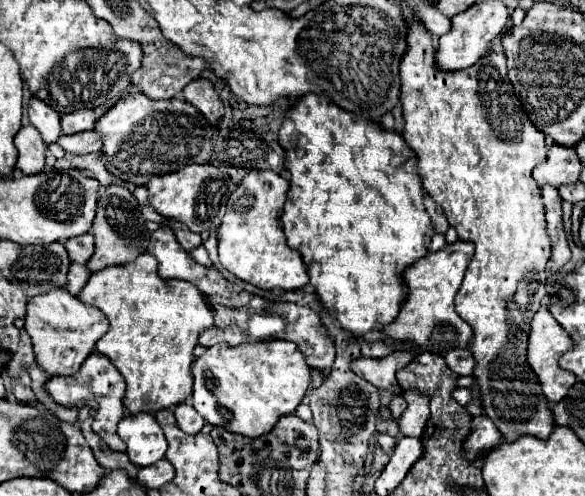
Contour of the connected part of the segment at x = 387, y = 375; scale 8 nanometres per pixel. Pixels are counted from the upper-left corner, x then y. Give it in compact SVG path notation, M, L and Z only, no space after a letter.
M396 351L384 359L366 359L358 357L352 363L352 371L356 375L362 375L368 383L372 383L378 389L388 389L388 391L398 391L400 385L396 381L396 371L406 367L414 359L412 351Z

